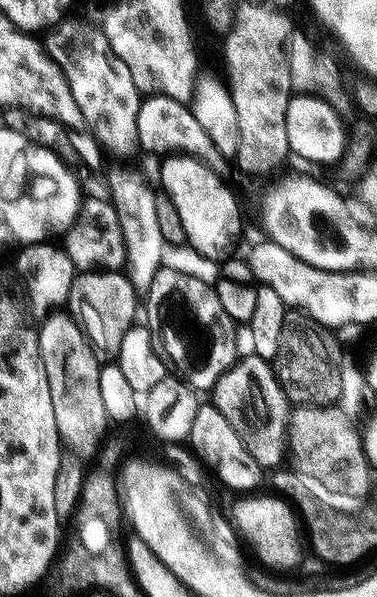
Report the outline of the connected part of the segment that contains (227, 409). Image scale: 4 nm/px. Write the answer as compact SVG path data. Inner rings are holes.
M254 355L240 356L229 371L219 376L213 396L217 411L221 411L221 415L229 419L233 431L241 435L249 455L253 455L264 469L273 469L279 452L287 449L289 402L279 386L272 362Z

